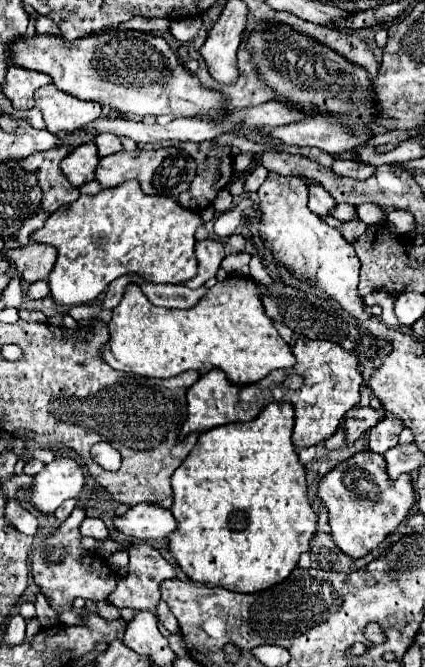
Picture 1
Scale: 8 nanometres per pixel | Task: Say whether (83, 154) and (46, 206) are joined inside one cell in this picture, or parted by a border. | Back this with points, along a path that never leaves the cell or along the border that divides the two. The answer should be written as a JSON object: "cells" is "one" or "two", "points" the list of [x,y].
{"cells":"two","points":[[73,149],[68,156],[65,156],[60,167],[63,174],[70,180],[70,183],[73,186],[79,187]]}

